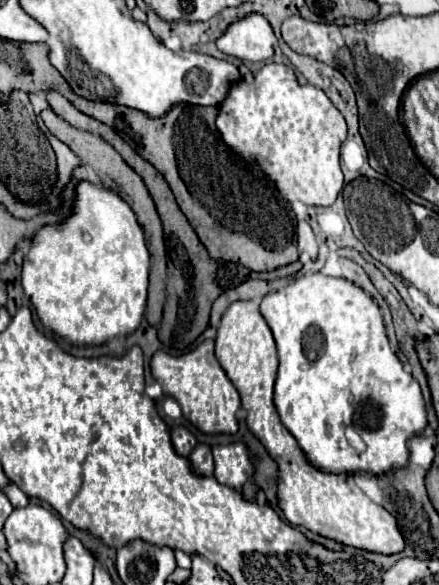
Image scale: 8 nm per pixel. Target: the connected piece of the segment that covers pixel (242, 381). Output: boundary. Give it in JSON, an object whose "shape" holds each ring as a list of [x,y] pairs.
{"shape":[[[251,300],[233,302],[217,328],[215,338],[215,356],[223,366],[227,378],[233,382],[241,394],[241,404],[247,410],[249,430],[263,442],[269,454],[279,462],[279,504],[285,518],[291,524],[305,526],[307,530],[331,538],[335,542],[381,552],[395,554],[401,552],[405,542],[395,524],[395,518],[379,504],[369,500],[349,474],[333,474],[321,468],[315,468],[305,452],[299,448],[297,440],[283,426],[277,408],[273,404],[273,384],[277,376],[277,348],[273,334],[259,312],[259,306]]]}

